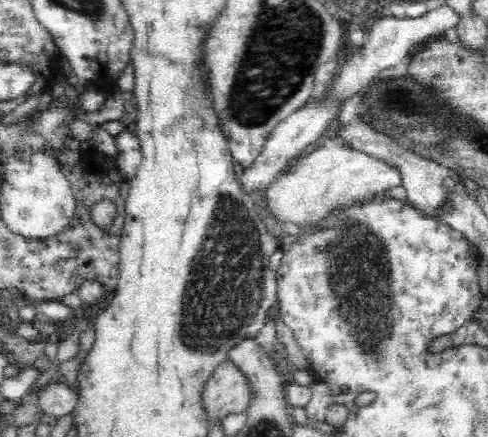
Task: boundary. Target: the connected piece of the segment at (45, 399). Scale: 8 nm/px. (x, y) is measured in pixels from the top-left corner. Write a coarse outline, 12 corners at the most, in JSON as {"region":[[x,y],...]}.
{"region":[[62,382],[40,393],[40,417],[69,415],[78,396]]}

